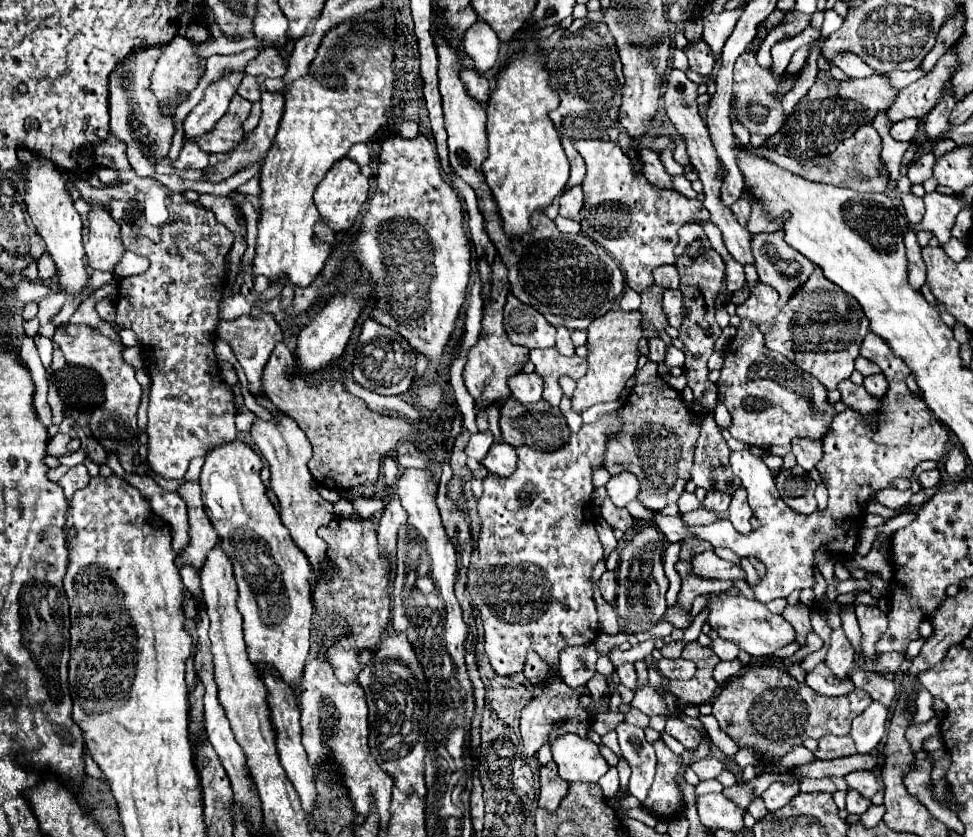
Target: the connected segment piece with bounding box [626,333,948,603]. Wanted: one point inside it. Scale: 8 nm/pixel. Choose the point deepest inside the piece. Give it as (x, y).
(857, 462)

